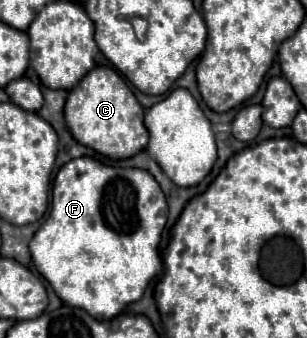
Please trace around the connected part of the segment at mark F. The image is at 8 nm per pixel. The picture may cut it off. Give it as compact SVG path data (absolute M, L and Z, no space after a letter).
M92 157L72 159L54 179L50 215L30 241L32 261L66 305L82 307L94 315L94 319L106 321L138 301L152 277L162 271L158 247L166 221L168 205L164 193L148 171L104 165Z

